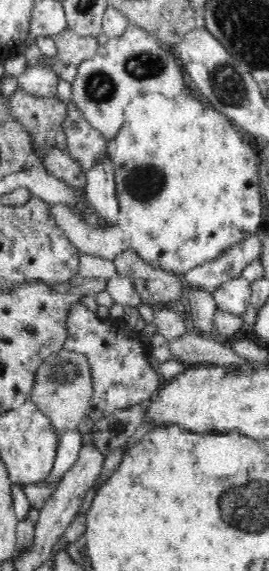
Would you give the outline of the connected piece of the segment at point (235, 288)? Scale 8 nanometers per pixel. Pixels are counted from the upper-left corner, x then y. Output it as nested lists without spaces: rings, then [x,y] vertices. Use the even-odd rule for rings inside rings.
[[[242,277],[230,279],[216,288],[212,294],[217,309],[240,316],[250,305],[251,284]]]

